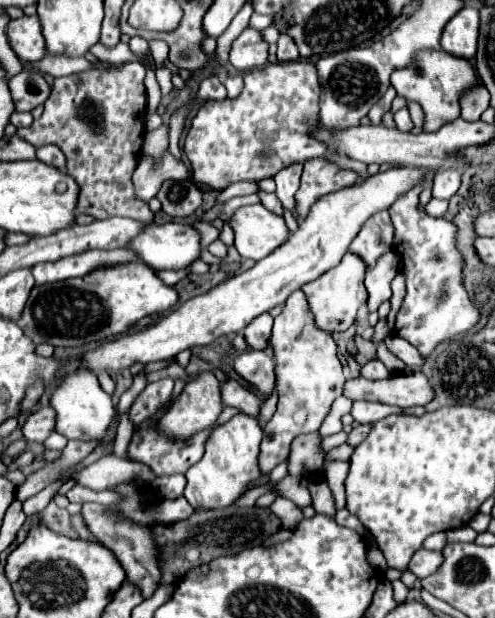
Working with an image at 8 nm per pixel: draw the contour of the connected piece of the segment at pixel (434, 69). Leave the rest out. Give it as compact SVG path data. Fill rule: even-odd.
M445 50L437 52L417 52L417 64L409 64L409 68L399 68L393 72L393 88L399 96L407 96L407 100L415 100L423 106L425 112L425 132L433 132L443 124L449 124L459 118L459 98L471 86L475 86L477 74L469 60L461 60L459 56L449 56Z

